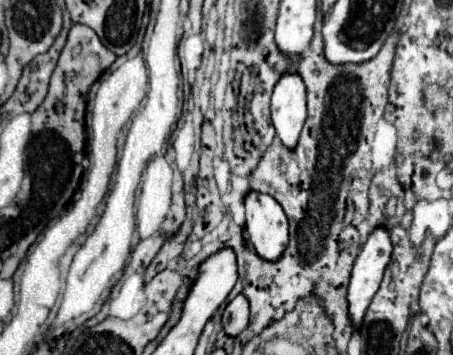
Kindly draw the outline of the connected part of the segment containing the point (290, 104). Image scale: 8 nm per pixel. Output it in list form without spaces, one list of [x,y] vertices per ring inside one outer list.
[[[283,73],[277,81],[271,99],[271,119],[277,137],[287,147],[295,147],[307,119],[307,93],[299,73]]]

